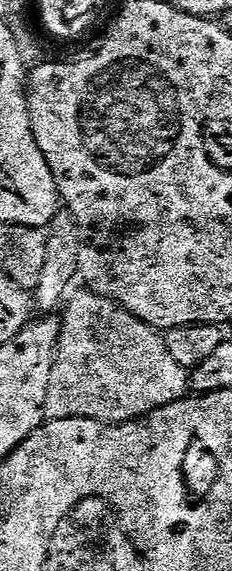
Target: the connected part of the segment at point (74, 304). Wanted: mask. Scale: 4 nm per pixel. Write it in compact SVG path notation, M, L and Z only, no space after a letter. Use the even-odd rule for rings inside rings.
M85 293L71 297L60 314L62 331L52 380L48 380L47 419L95 418L101 422L128 422L187 397L191 389L190 374L187 367L178 364L172 352L168 352L165 337L121 306L99 294Z

